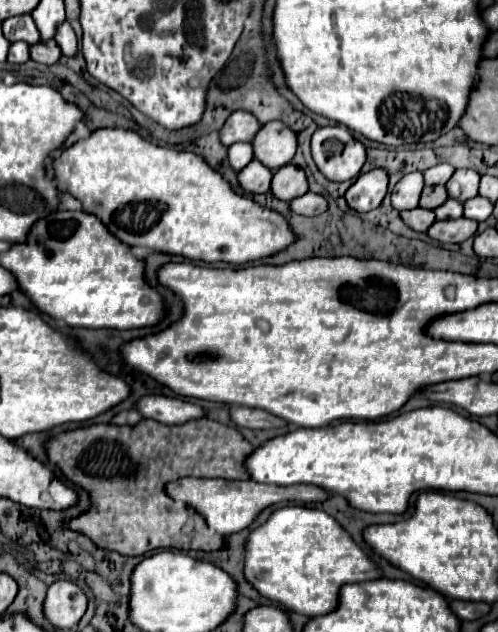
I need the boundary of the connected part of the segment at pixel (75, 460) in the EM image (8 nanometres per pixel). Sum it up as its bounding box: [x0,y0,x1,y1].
[46,419,252,555]

